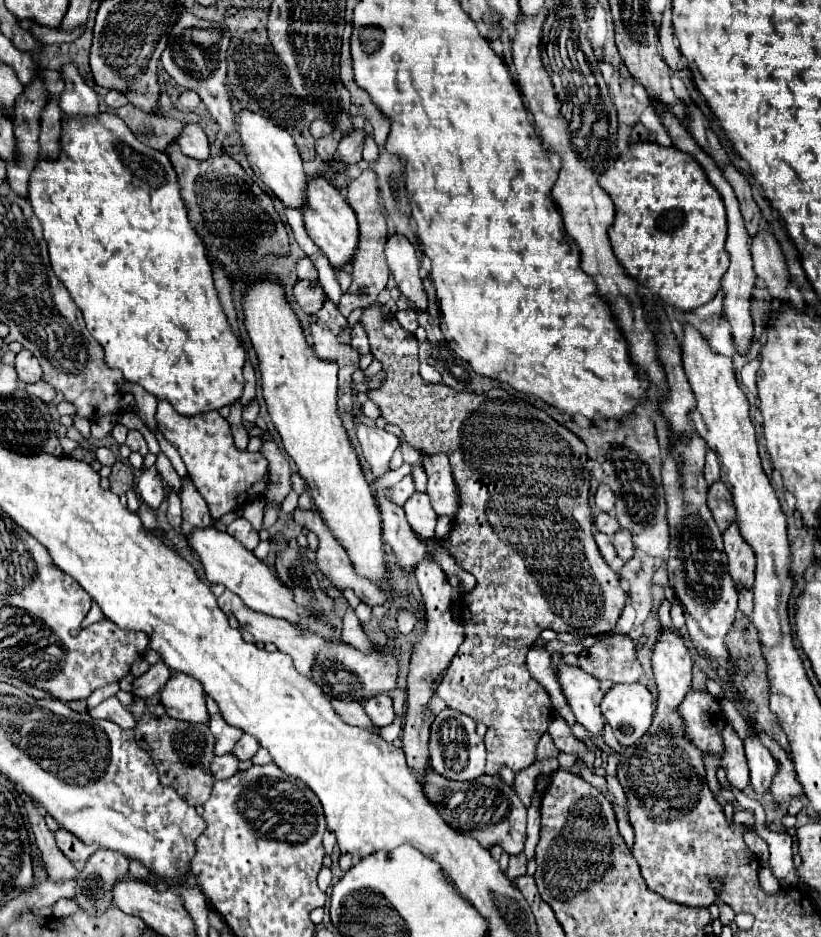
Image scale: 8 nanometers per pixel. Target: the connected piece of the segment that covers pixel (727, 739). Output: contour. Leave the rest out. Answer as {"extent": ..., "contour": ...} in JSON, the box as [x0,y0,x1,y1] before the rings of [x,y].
{"extent":[721,723,749,789],"contour":[[[725,723],[723,731],[723,757],[721,757],[721,767],[727,773],[729,783],[735,789],[745,789],[749,785],[749,767],[745,761],[745,751],[743,751],[743,741],[731,727],[731,723]]]}

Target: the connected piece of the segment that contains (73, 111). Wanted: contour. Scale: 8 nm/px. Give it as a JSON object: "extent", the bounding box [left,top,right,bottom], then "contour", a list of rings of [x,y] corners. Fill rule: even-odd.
{"extent":[59,63,99,117],"contour":[[[69,63],[61,71],[63,81],[65,81],[65,91],[61,93],[59,107],[67,117],[97,117],[99,111],[99,99],[97,93],[83,81],[79,75],[75,63]]]}

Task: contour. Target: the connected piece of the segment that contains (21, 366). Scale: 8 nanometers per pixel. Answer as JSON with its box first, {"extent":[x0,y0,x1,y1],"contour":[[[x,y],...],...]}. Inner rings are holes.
{"extent":[15,349,43,383],"contour":[[[27,349],[17,353],[15,371],[23,383],[37,383],[37,381],[41,381],[41,375],[43,375],[37,357],[33,357],[33,353],[29,353]]]}

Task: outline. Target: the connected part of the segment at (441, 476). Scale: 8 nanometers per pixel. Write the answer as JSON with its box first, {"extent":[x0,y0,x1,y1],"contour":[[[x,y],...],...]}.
{"extent":[423,453,457,517],"contour":[[[445,453],[425,455],[423,467],[427,471],[427,495],[437,515],[453,517],[457,513],[457,487],[453,485],[453,475],[449,469],[449,459]]]}

